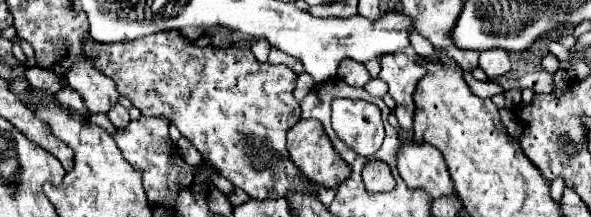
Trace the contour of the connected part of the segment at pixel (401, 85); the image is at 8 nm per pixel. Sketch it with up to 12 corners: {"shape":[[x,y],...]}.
{"shape":[[406,48],[382,56],[380,78],[396,100],[402,128],[414,126],[414,92],[426,76]]}

